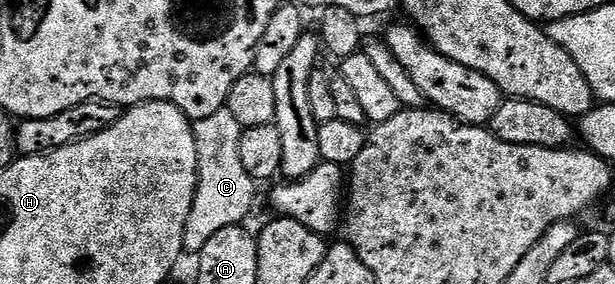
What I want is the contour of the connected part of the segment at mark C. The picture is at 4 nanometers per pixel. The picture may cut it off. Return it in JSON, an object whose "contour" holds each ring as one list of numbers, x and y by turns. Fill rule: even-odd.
{"contour":[[223,107,210,117,195,120,192,125,194,149,198,149,198,185,194,193,194,205,190,205,190,217,186,217,186,233,182,233,184,250,192,257,199,256,200,250,214,233,227,227,239,227,256,203,257,180,246,173,238,144,242,142,244,128,238,125,230,109]]}

